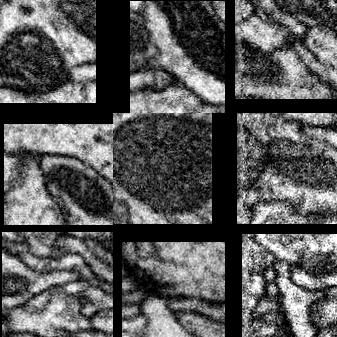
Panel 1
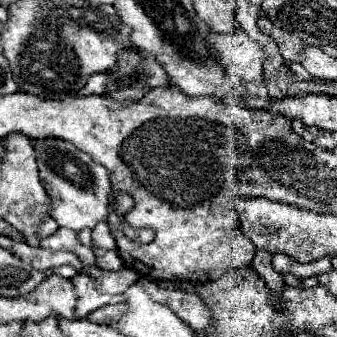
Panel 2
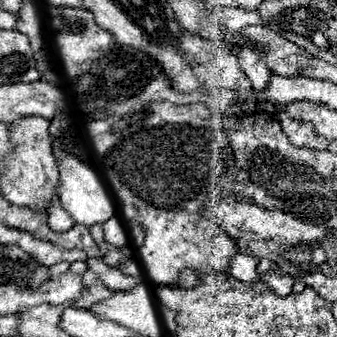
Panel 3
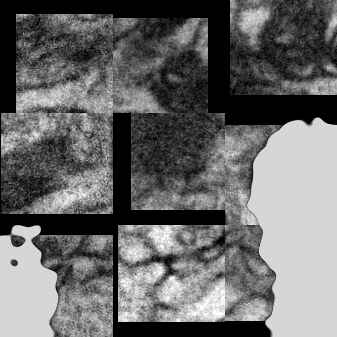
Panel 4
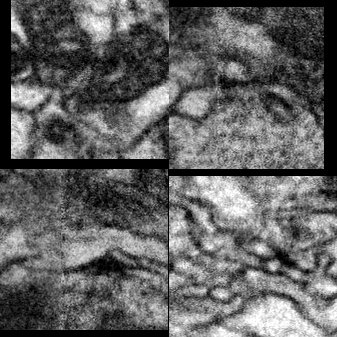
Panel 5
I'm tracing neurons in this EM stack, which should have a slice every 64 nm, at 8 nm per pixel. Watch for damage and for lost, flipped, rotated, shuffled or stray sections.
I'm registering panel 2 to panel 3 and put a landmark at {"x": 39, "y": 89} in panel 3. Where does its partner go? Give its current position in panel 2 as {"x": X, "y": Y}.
{"x": 17, "y": 100}

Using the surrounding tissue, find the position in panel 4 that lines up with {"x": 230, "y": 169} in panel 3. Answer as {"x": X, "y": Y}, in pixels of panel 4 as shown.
{"x": 92, "y": 150}

